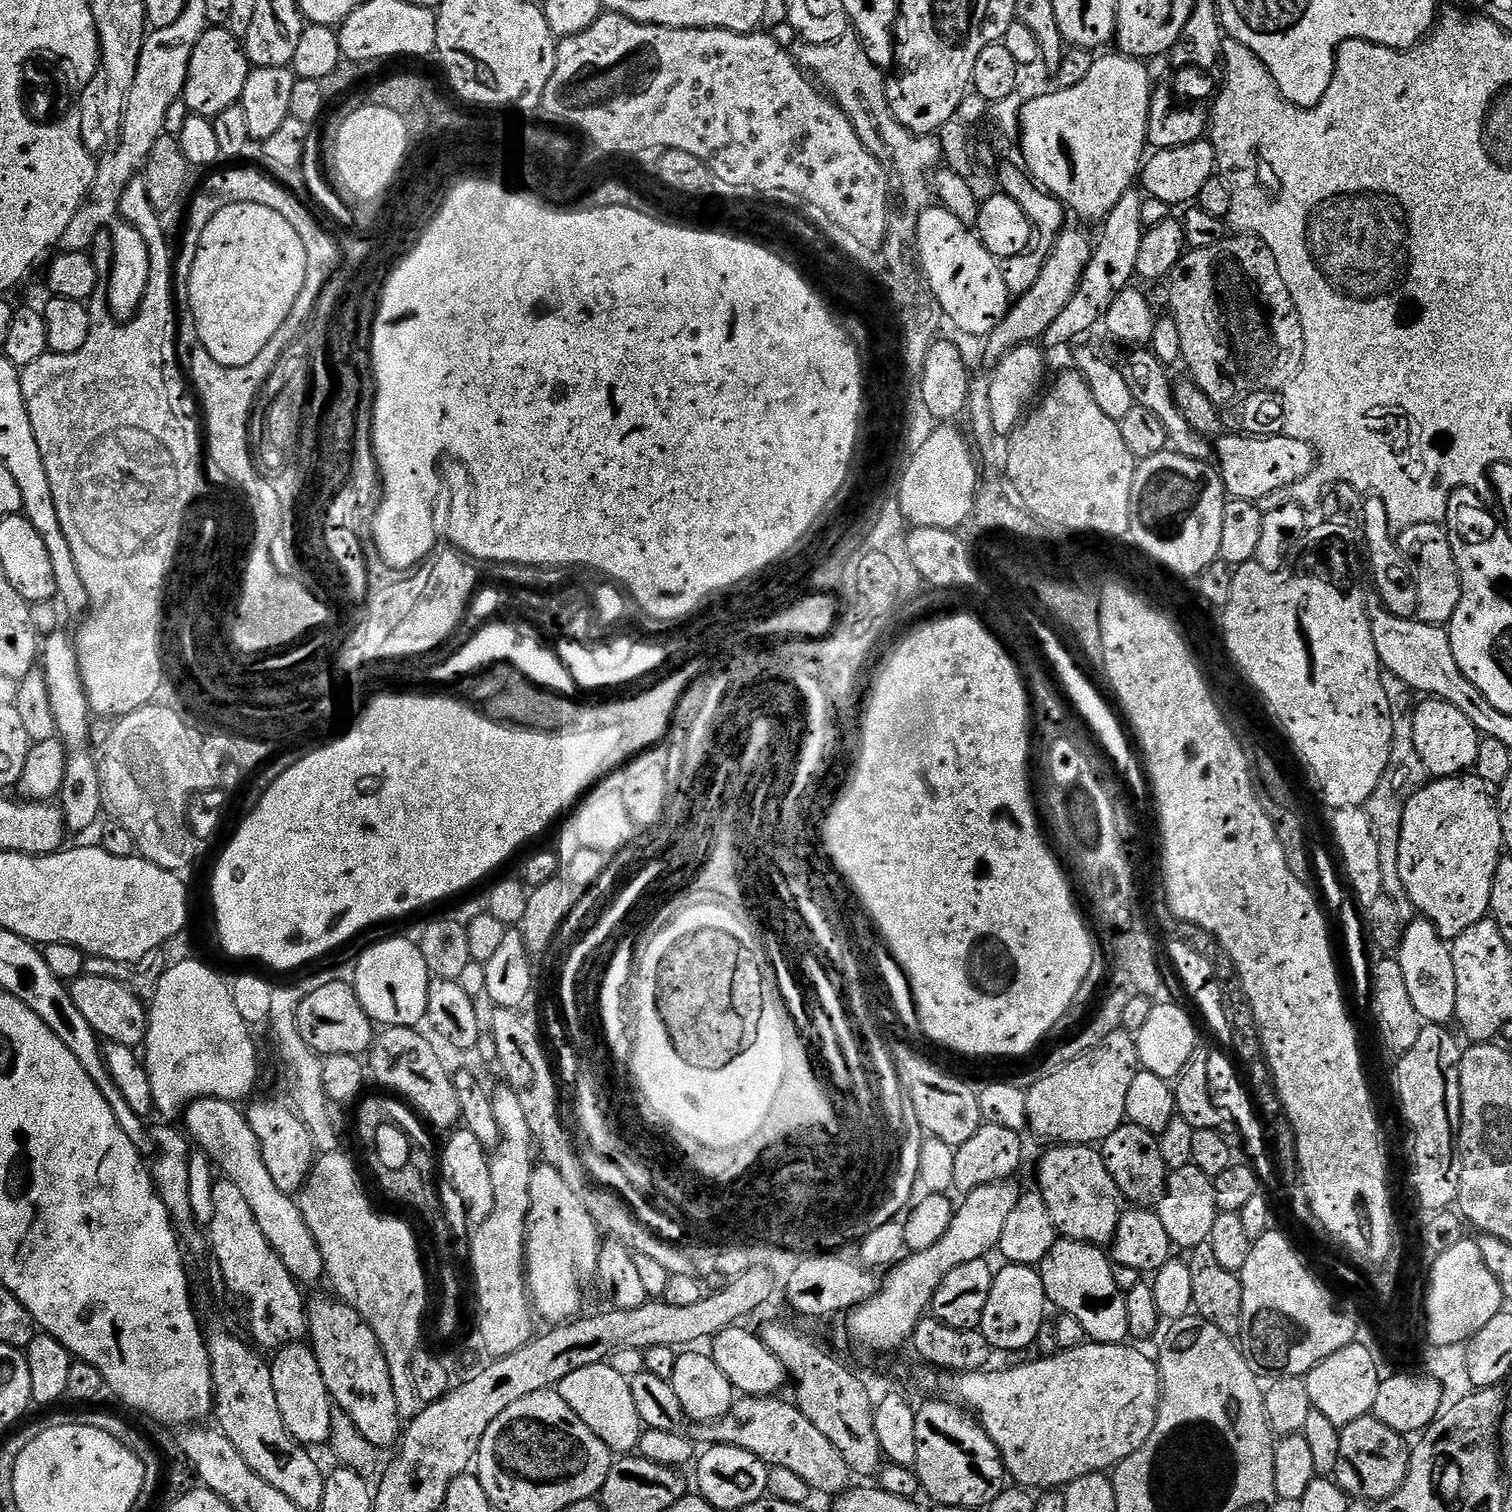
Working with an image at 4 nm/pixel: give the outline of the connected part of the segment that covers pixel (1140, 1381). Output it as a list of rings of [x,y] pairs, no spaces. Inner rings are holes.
[[[1085,1342],[1077,1348],[1065,1348],[1057,1351],[1054,1356],[1046,1356],[1043,1359],[1030,1363],[1030,1365],[1022,1365],[1017,1368],[1001,1367],[1001,1372],[992,1372],[993,1370],[985,1370],[983,1372],[961,1372],[955,1377],[956,1380],[952,1384],[951,1395],[963,1407],[971,1410],[976,1419],[980,1421],[986,1430],[988,1437],[994,1442],[994,1446],[998,1446],[1000,1456],[1004,1460],[1004,1471],[1009,1477],[1012,1476],[1017,1485],[1023,1486],[1029,1490],[1049,1490],[1063,1489],[1072,1481],[1089,1476],[1095,1472],[1101,1474],[1107,1473],[1113,1466],[1123,1462],[1126,1458],[1130,1458],[1130,1454],[1137,1452],[1139,1448],[1146,1442],[1146,1438],[1150,1438],[1150,1430],[1154,1430],[1154,1422],[1158,1414],[1158,1406],[1160,1405],[1160,1369],[1157,1361],[1152,1360],[1144,1352],[1139,1352],[1131,1343],[1122,1344],[1097,1344],[1095,1342]]]

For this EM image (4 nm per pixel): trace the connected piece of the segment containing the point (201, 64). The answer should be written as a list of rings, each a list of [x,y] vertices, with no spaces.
[[[209,27],[208,31],[200,35],[200,41],[194,46],[194,54],[188,63],[188,77],[184,83],[182,99],[189,113],[214,118],[222,114],[222,110],[239,104],[249,71],[248,56],[238,37],[229,32],[227,27]]]

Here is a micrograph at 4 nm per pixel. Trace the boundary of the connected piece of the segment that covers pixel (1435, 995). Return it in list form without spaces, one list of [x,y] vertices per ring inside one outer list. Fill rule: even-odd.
[[[1416,918],[1416,921],[1409,923],[1404,930],[1404,936],[1401,938],[1400,946],[1398,949],[1398,959],[1400,965],[1402,966],[1402,974],[1406,974],[1406,987],[1410,993],[1410,999],[1414,1001],[1414,1010],[1418,1010],[1421,1021],[1427,1022],[1429,1024],[1443,1024],[1447,1025],[1449,1021],[1453,1019],[1456,1015],[1456,983],[1454,982],[1454,958],[1452,957],[1452,950],[1449,941],[1444,940],[1439,934],[1438,930],[1429,920],[1423,918]]]

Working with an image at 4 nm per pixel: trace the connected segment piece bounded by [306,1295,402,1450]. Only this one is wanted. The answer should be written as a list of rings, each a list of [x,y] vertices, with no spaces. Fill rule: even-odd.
[[[316,1296],[313,1300],[311,1297],[307,1301],[307,1339],[312,1353],[318,1358],[322,1378],[326,1378],[332,1403],[353,1419],[363,1438],[377,1450],[384,1450],[392,1443],[393,1447],[402,1436],[402,1417],[394,1398],[390,1366],[386,1366],[384,1351],[380,1348],[374,1330],[370,1330],[358,1310],[339,1298],[328,1296]]]

